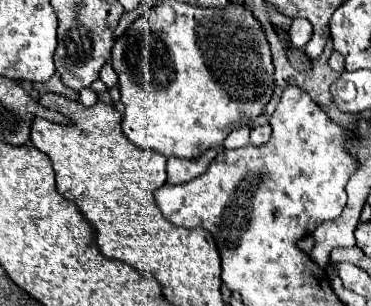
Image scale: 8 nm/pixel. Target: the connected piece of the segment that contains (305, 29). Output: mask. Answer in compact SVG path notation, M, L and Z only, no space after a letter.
M293 19L291 27L289 27L289 41L297 47L297 49L305 49L305 45L311 39L311 25L305 19Z

